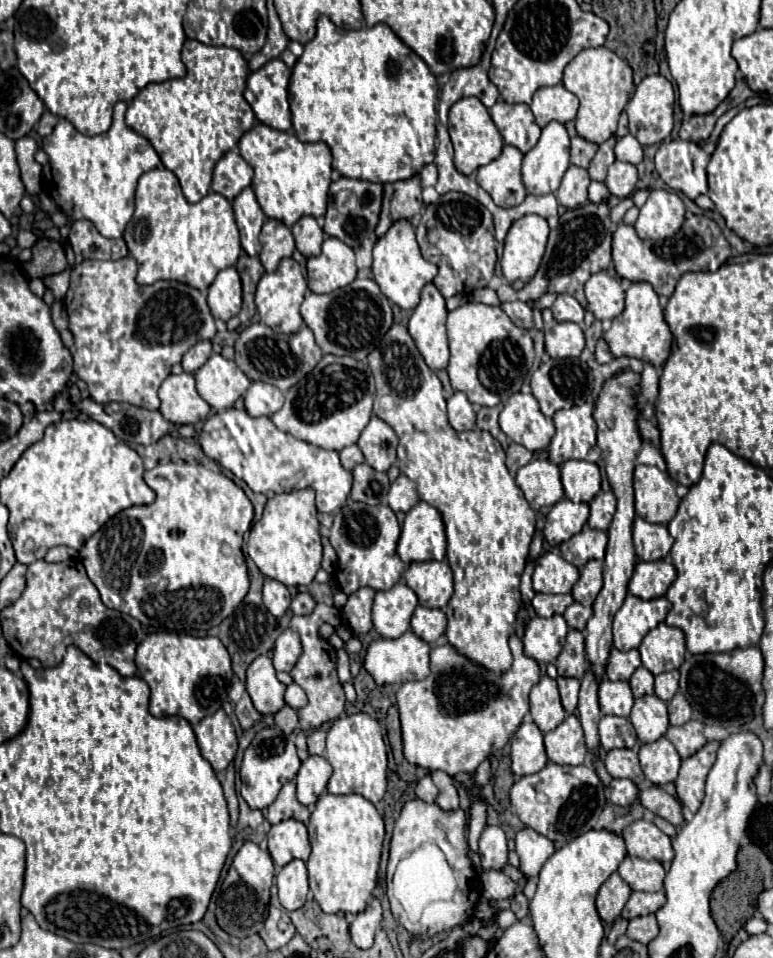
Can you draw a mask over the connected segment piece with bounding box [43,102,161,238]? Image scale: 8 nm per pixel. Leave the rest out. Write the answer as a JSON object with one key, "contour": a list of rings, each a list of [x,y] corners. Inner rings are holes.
{"contour":[[[117,102],[111,128],[99,136],[83,136],[69,120],[59,118],[51,136],[43,138],[43,150],[49,156],[49,164],[43,166],[45,190],[69,222],[89,220],[105,238],[123,236],[127,222],[133,216],[139,176],[161,166],[161,158],[147,138],[125,124],[125,110],[127,102]]]}

